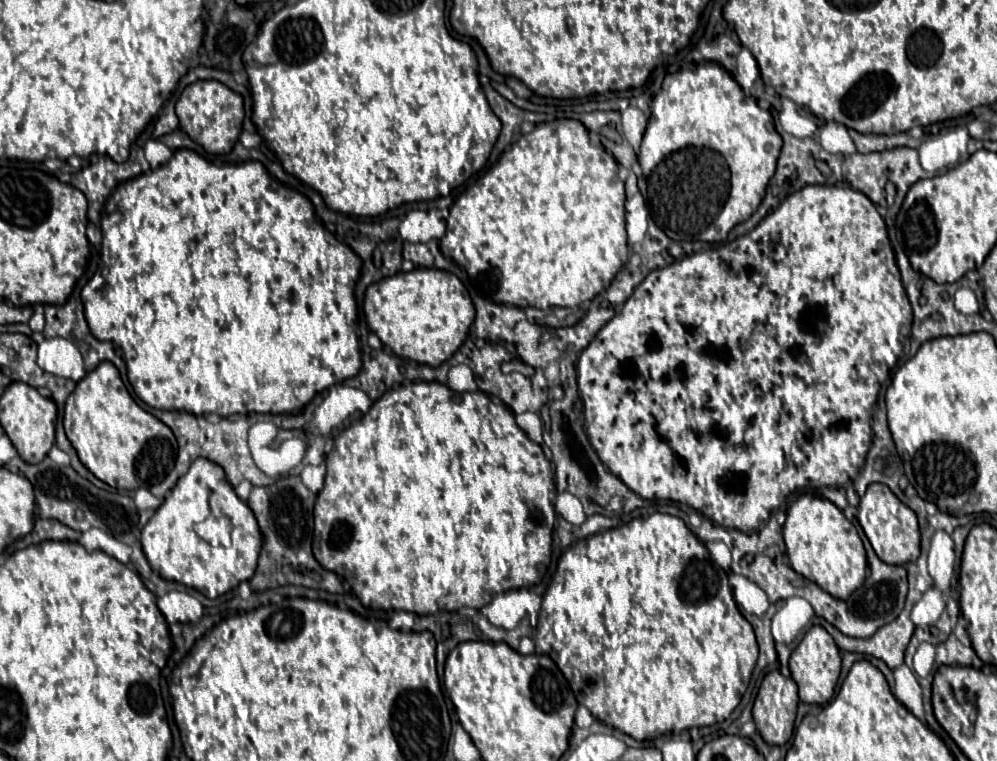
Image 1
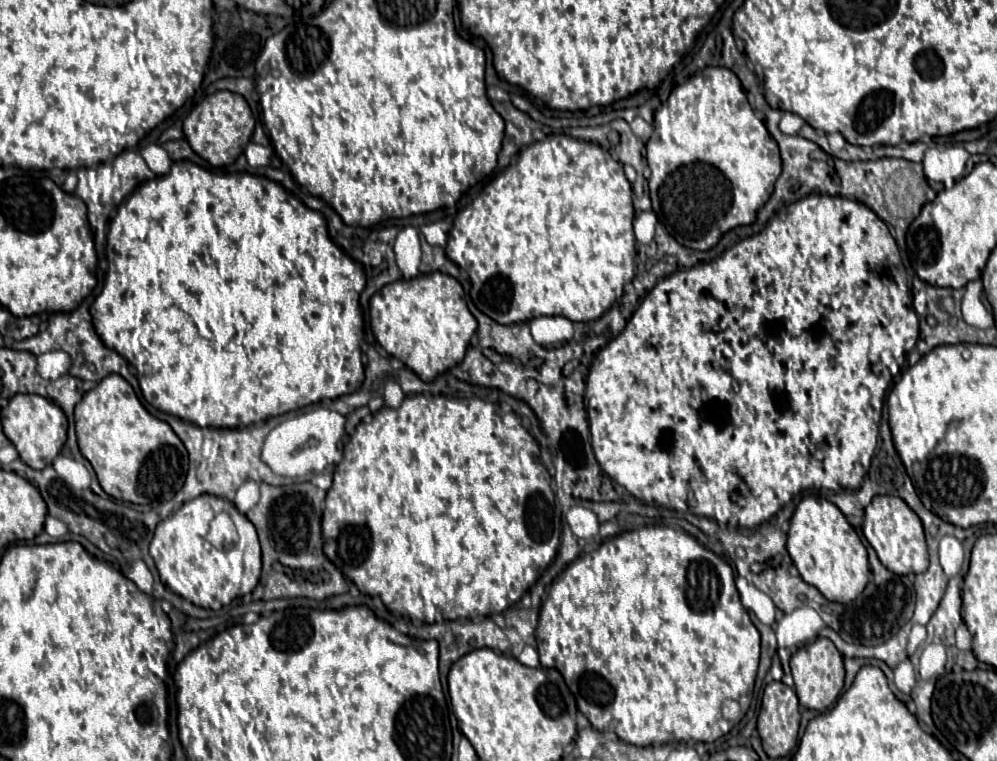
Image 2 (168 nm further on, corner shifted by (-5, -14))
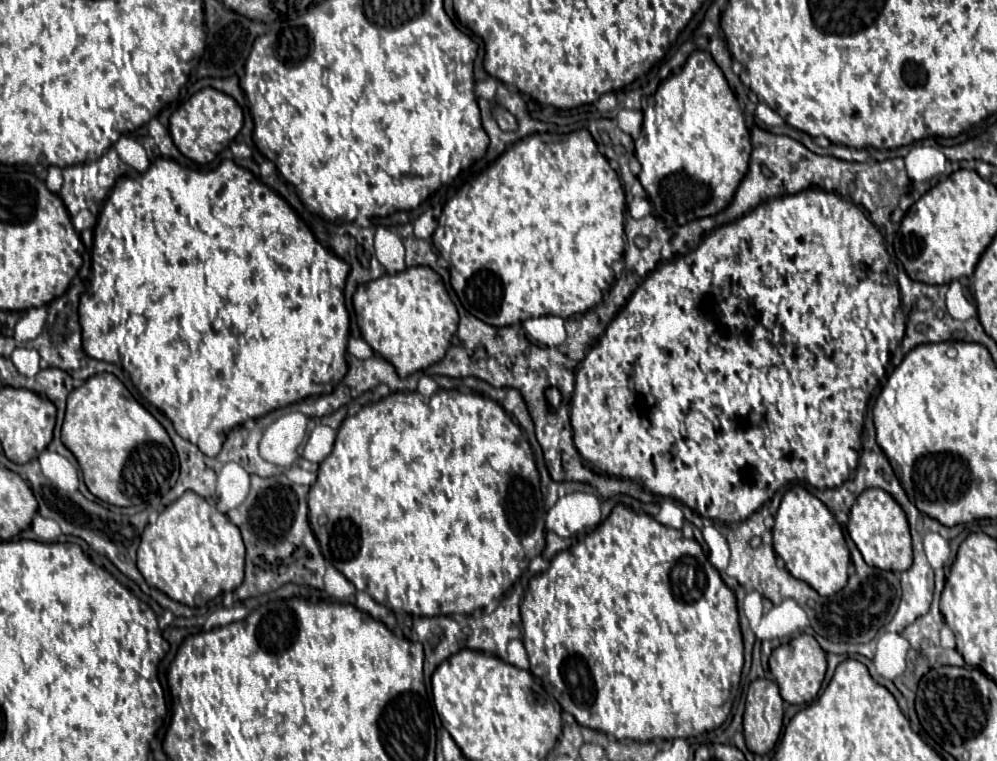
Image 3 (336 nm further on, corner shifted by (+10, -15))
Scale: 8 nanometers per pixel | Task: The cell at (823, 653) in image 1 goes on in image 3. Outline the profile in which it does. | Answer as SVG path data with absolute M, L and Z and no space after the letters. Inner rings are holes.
M799 635L791 639L787 645L781 645L771 653L769 669L781 689L781 697L787 703L809 705L817 697L821 683L825 679L825 669L827 669L825 651L819 647L819 643L811 635Z

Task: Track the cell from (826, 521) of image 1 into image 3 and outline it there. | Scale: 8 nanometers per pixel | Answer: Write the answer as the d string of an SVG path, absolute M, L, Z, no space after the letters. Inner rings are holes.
M801 485L789 489L781 499L773 525L773 549L795 579L805 581L823 597L831 597L847 585L851 555L841 525L833 519L831 511Z

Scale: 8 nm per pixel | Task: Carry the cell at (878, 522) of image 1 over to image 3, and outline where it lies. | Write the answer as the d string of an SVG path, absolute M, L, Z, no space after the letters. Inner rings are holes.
M881 489L863 491L849 511L847 531L853 543L857 545L857 549L861 551L867 565L885 571L907 571L913 565L909 525L903 509L889 493Z

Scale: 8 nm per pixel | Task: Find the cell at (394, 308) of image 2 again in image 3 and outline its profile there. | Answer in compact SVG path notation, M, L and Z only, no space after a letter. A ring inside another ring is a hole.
M409 267L395 275L385 273L381 279L357 287L353 307L361 337L395 367L401 379L441 361L459 321L441 277L431 267Z

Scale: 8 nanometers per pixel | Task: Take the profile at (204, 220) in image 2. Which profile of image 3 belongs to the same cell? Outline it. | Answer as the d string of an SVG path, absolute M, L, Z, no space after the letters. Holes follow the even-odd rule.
M155 159L151 167L137 175L117 181L109 199L105 201L101 215L93 231L93 279L89 289L81 295L81 327L83 343L89 357L121 363L129 373L133 385L151 405L161 409L175 425L175 431L195 443L205 455L215 457L221 451L229 429L241 425L247 419L263 417L265 413L303 401L313 395L329 395L337 389L347 373L347 337L349 337L349 313L345 309L343 287L349 275L349 263L337 259L325 249L311 233L311 229L299 219L293 207L281 199L263 181L255 179L249 169L223 161L217 169L199 173L181 167L173 159Z

